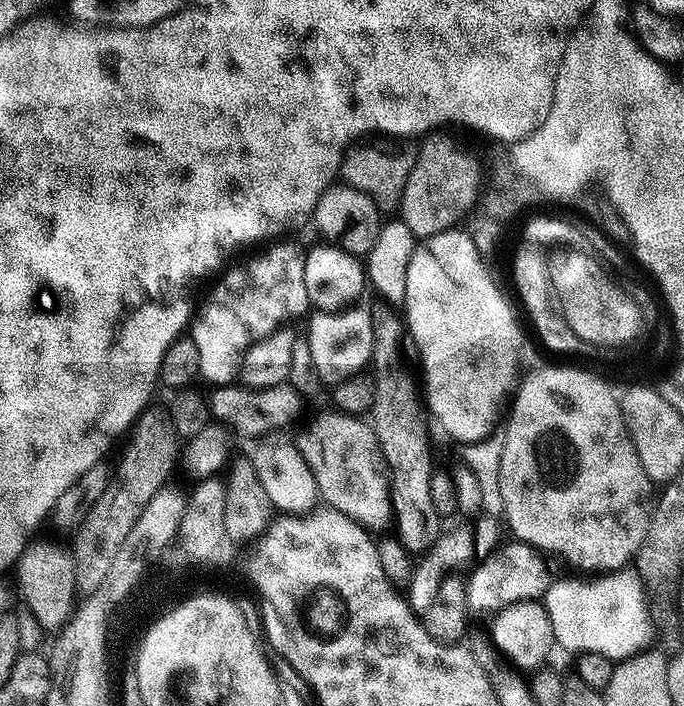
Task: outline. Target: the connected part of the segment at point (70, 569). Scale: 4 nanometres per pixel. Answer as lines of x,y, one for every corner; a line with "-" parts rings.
35,544
25,548
14,565
16,588
20,591
23,607
38,618
45,633
56,634
71,619
78,604
76,598
76,564
73,553
65,550
40,550

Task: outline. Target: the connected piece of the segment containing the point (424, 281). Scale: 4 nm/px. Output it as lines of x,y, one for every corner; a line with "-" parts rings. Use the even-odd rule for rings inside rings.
460,231
439,232
423,237
417,243
410,266
406,266
406,298
402,305
402,316
406,321
407,335
412,335
420,351
424,386
428,390
427,411
430,416
432,411
433,418
465,446
491,433
488,431
500,412
500,403
504,395
506,400
513,389
517,379
516,351
520,348
520,328
516,325
516,316
507,298
500,293
491,270
484,265
485,257
480,254
471,235
467,231

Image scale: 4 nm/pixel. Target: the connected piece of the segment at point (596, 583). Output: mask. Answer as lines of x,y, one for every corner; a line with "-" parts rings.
617,570
583,579
586,580
584,582
574,580
549,583
543,595
549,608
548,618
556,619
565,639
564,644
574,645
573,653
593,652
602,654
610,661
619,662
649,647
644,609
650,604
648,600
640,604
640,588
636,588
640,580
628,578
626,573

